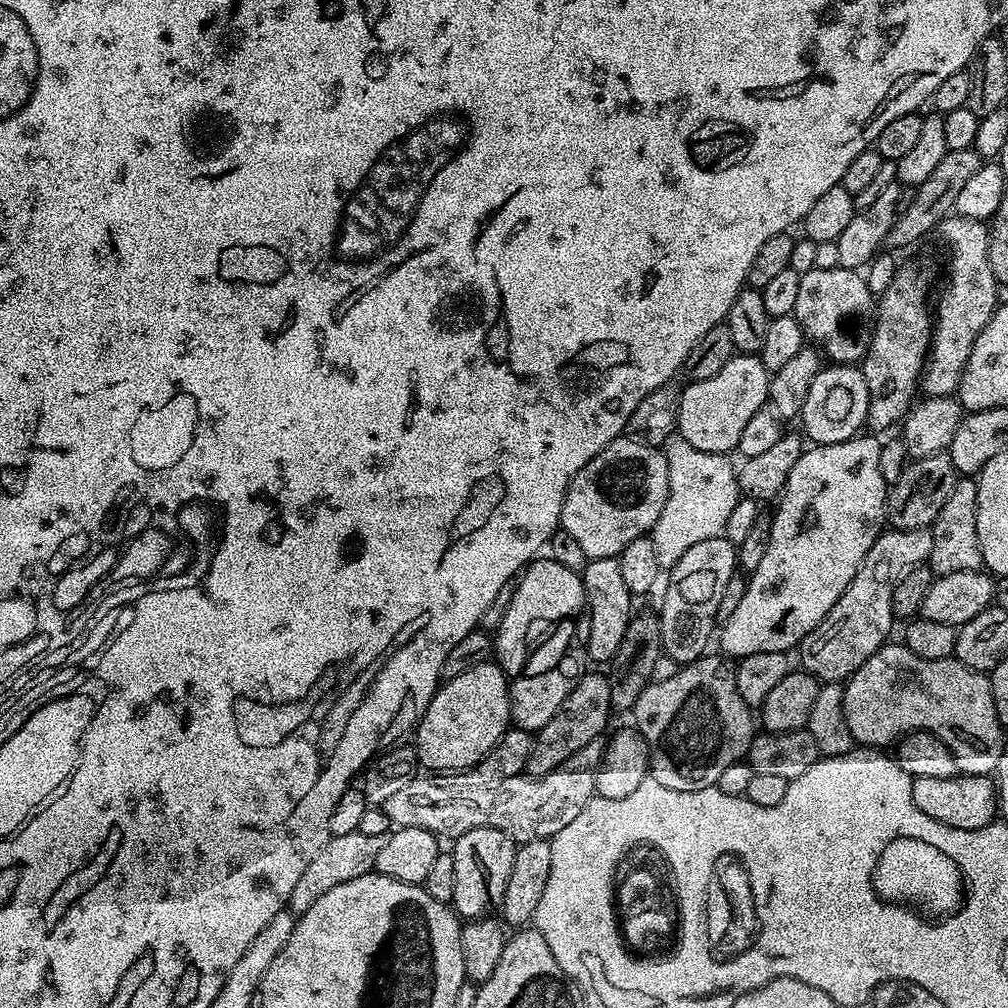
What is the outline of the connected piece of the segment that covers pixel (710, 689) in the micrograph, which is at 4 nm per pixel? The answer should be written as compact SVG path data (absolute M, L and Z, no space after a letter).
M705 654L699 656L696 660L691 660L688 664L680 666L677 674L666 681L651 681L644 689L641 690L640 697L637 699L634 707L636 721L634 727L637 732L642 734L642 738L648 747L648 758L650 761L651 779L662 782L662 786L670 786L670 790L702 790L703 788L711 788L716 785L718 778L722 778L722 770L726 770L726 766L741 763L748 755L748 747L752 744L754 729L752 729L752 720L754 724L753 709L746 702L742 702L742 694L738 694L738 686L736 685L735 667L723 655Z

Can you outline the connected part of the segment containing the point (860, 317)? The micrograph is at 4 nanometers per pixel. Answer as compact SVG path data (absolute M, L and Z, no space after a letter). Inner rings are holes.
M815 267L800 273L798 298L794 301L792 315L802 326L805 337L822 346L825 357L833 355L828 357L831 363L861 363L861 353L836 352L836 344L842 343L844 336L848 340L855 336L867 337L874 327L874 297L868 289L867 279L857 269L838 267L822 270Z

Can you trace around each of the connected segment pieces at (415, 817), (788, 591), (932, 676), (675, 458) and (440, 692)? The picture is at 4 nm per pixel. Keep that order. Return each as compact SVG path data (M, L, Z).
M603 739L590 742L578 750L562 766L550 770L550 774L545 776L530 776L521 774L514 778L502 778L502 782L494 782L490 786L470 786L464 787L463 783L456 784L435 784L432 780L420 780L413 778L408 783L401 786L390 798L386 798L383 804L384 813L388 819L389 825L396 828L409 828L418 826L418 830L430 830L437 838L443 838L445 841L454 842L466 830L478 830L482 826L490 826L494 830L502 830L511 840L515 840L517 845L535 840L551 840L558 830L562 830L582 814L582 806L590 802L596 795L596 771L604 761L604 749L606 747Z
M857 434L846 442L805 447L798 462L794 462L794 470L790 470L790 478L786 478L784 491L775 505L776 516L771 517L772 533L766 555L758 570L747 577L742 602L738 602L734 614L719 625L719 651L725 657L739 658L795 649L800 640L817 628L826 614L830 614L834 602L842 598L846 586L850 586L854 574L858 574L866 554L870 554L870 546L874 546L880 533L885 531L890 486L883 480L878 467L881 441L875 435L864 435Z
M885 642L877 652L870 654L870 658L866 658L866 662L862 662L862 666L858 666L858 670L853 676L849 676L844 689L844 712L846 726L849 727L853 741L857 745L875 748L877 750L887 749L889 746L895 745L896 741L902 736L907 736L909 732L929 732L938 738L942 738L942 742L946 742L946 746L954 754L957 769L965 776L987 776L991 777L995 773L1000 755L1006 750L1004 744L1004 736L1000 716L996 713L994 706L994 694L992 693L991 679L985 673L970 670L961 660L949 658L946 660L927 660L926 658L918 658L918 654L914 654L903 642Z
M679 434L666 438L662 451L668 463L668 497L650 535L661 569L671 570L690 546L723 533L730 510L742 497L736 484L736 468L725 453L698 450Z
M495 662L470 666L458 678L443 681L436 693L432 695L430 706L426 706L415 729L414 747L416 758L421 769L429 768L432 772L463 773L473 768L483 756L490 754L490 750L500 741L502 734L508 731L512 715L510 714L510 698L508 697L509 677L504 675Z

